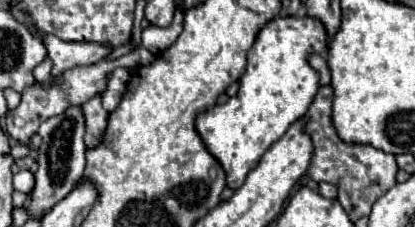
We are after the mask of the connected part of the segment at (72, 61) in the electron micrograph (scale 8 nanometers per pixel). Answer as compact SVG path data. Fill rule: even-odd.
M38 33L48 55L54 61L52 77L58 77L62 71L79 65L89 65L110 55L110 45L94 45L90 41L62 41L54 35Z

